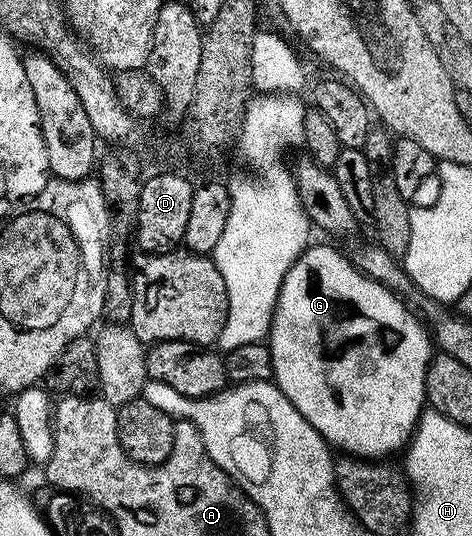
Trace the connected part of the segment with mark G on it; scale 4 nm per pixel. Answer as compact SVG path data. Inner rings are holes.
M310 243L301 253L301 257L287 270L277 295L277 304L273 308L273 321L269 327L267 343L273 363L273 380L277 389L289 399L291 406L295 406L295 410L299 410L299 414L303 414L303 418L307 418L307 422L311 422L311 426L315 426L315 430L319 430L319 434L338 453L341 451L341 454L348 454L350 457L360 458L366 462L377 462L380 461L377 460L380 456L389 456L392 452L397 451L400 453L413 439L417 422L423 416L421 407L424 409L427 404L425 375L427 366L435 355L435 345L431 339L431 333L419 319L416 311L402 297L377 280L372 280L370 276L360 272L350 257L344 256L339 249L332 248L329 244Z

